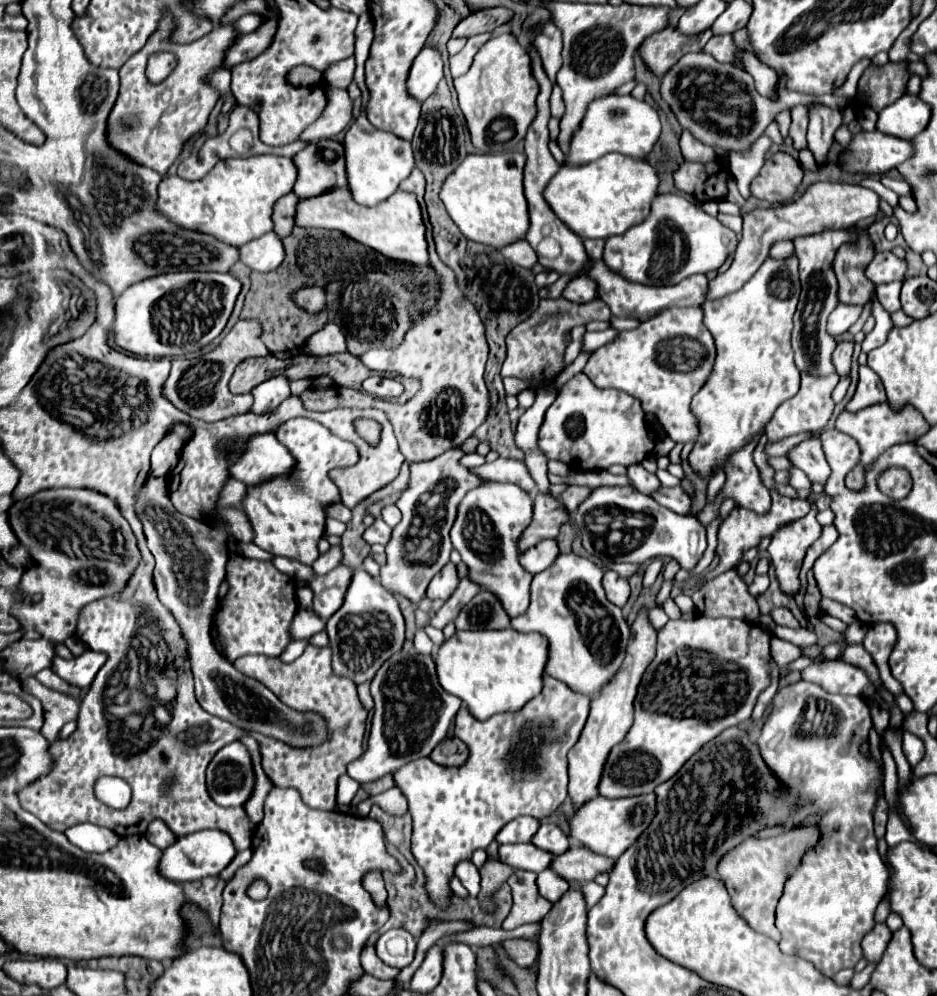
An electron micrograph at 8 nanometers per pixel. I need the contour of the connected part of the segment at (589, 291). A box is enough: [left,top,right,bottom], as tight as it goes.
[563,276,597,302]

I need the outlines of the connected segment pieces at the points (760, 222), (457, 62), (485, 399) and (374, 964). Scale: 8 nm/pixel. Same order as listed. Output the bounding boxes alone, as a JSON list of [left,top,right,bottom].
[[707,182,881,300],[449,34,491,78],[301,238,489,464],[361,946,399,980]]

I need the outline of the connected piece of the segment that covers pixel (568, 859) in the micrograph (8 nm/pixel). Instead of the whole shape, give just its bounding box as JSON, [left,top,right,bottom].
[551,844,613,882]

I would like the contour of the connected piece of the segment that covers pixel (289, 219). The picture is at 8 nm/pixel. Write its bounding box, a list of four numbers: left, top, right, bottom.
[273,192,299,238]

